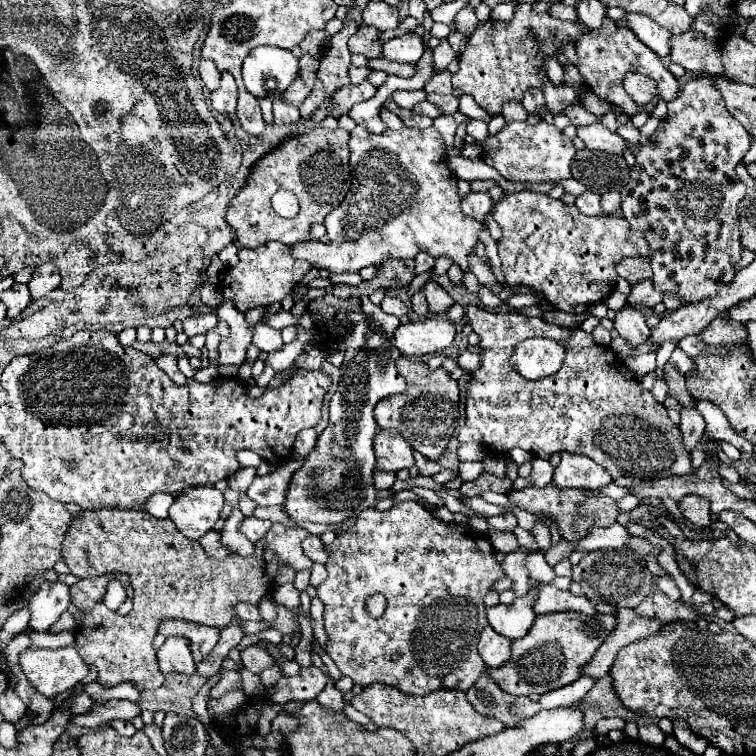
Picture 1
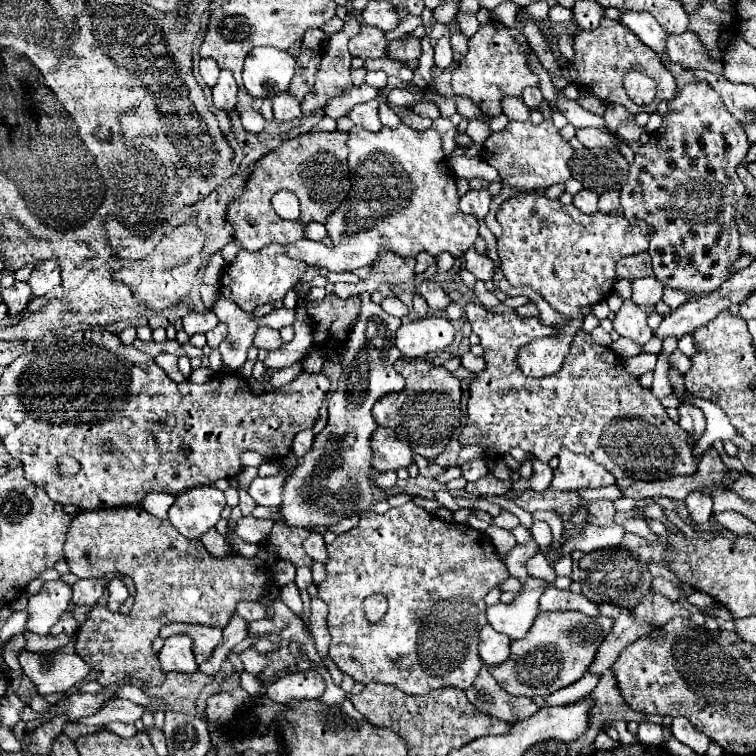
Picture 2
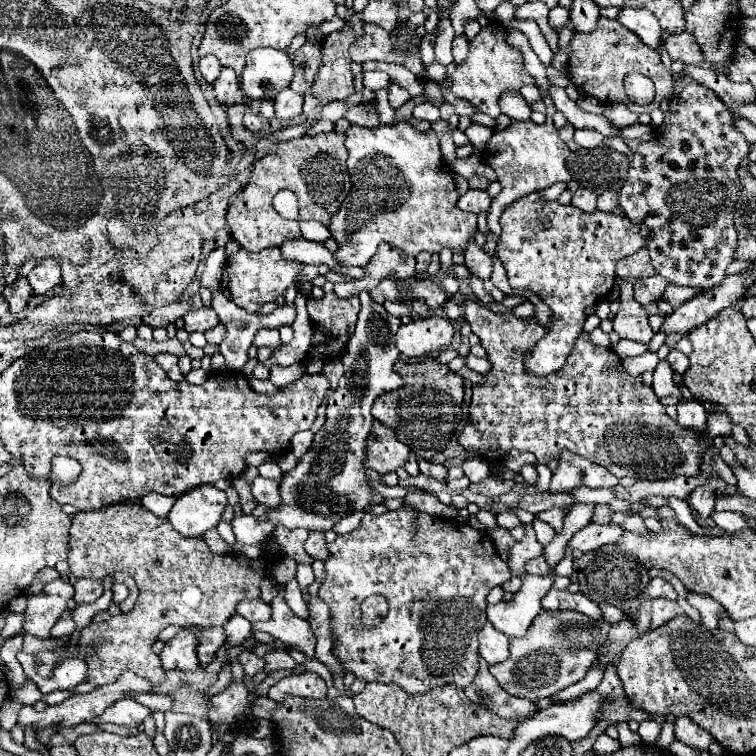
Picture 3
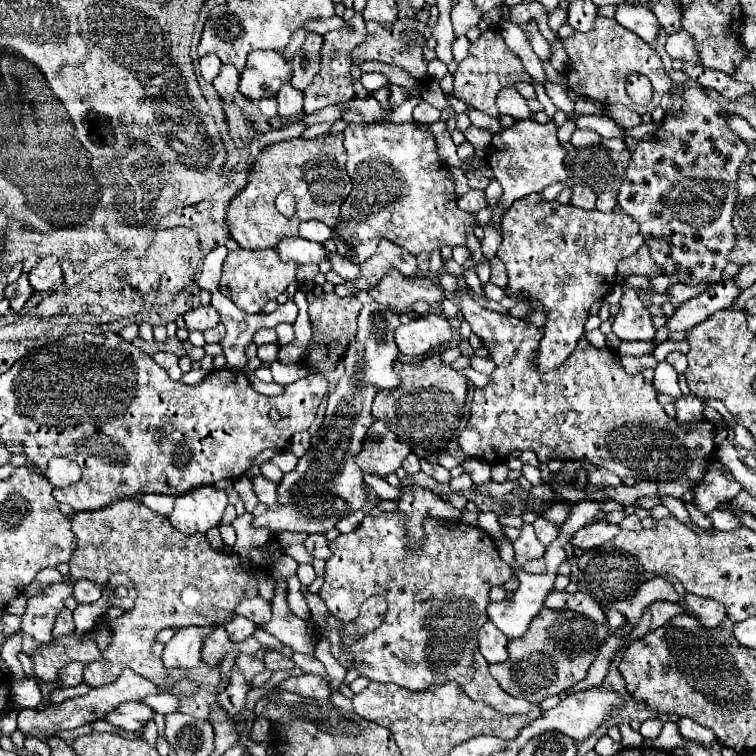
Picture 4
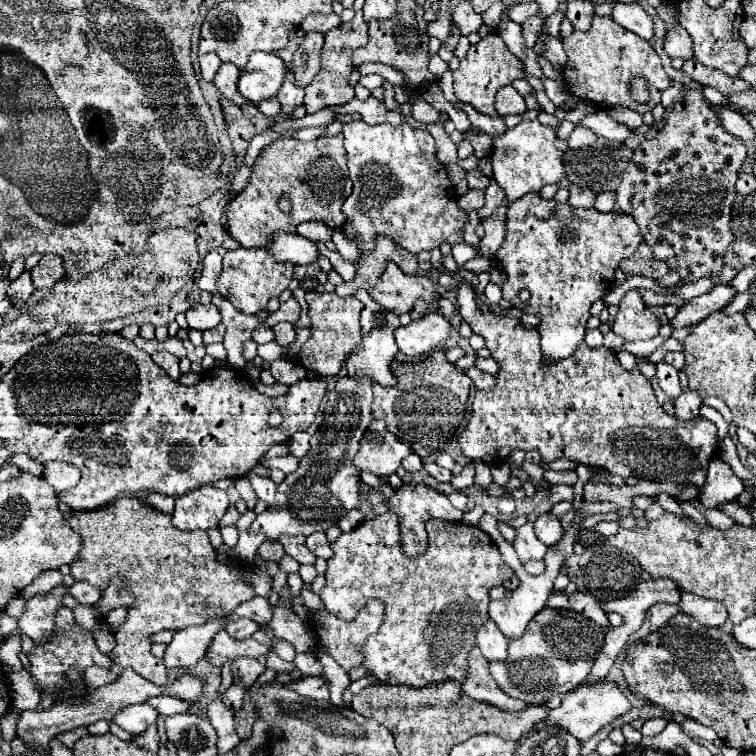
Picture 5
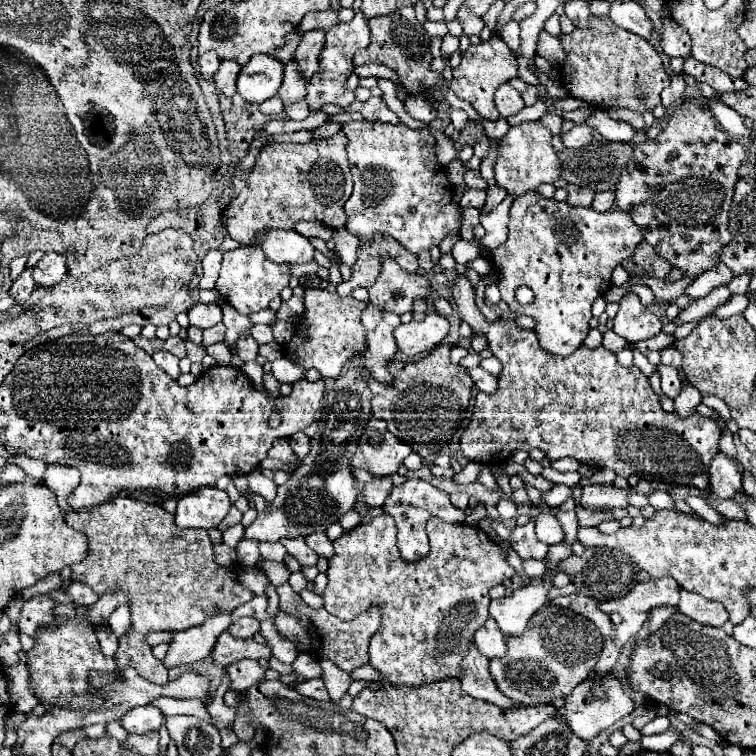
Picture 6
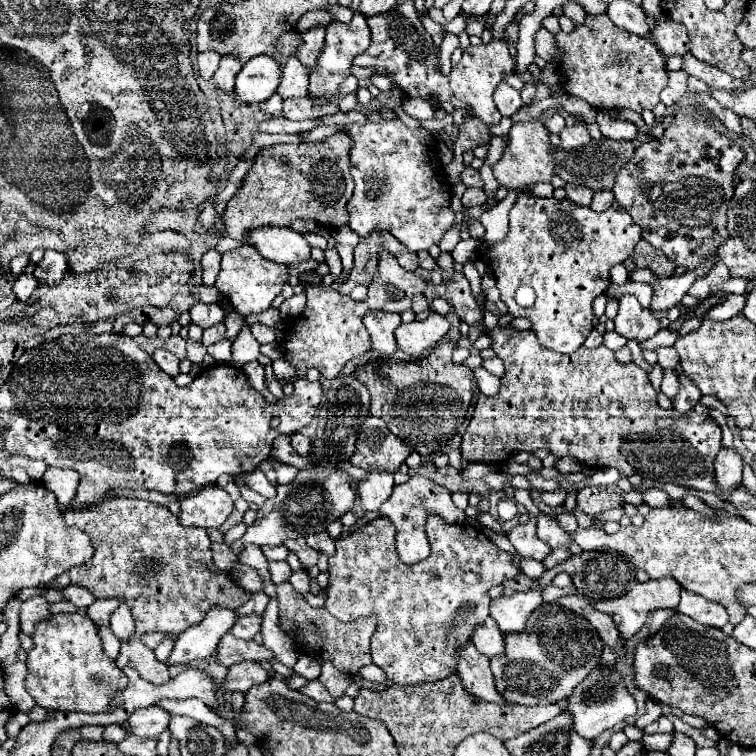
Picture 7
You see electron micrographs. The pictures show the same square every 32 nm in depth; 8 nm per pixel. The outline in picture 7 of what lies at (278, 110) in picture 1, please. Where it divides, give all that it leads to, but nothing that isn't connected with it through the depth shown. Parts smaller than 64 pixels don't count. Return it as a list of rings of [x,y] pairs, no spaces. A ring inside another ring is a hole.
[[[292,54],[290,60],[284,64],[284,72],[282,72],[282,82],[278,86],[278,94],[284,100],[308,96],[308,70],[300,64],[296,54]]]

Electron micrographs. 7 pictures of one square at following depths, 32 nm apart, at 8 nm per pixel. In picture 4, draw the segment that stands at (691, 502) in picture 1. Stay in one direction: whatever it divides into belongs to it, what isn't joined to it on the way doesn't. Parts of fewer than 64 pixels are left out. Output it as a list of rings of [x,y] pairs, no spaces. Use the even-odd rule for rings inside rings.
[[[712,466],[704,476],[704,480],[700,482],[700,486],[694,488],[692,504],[704,516],[708,516],[708,512],[712,512],[720,502],[734,498],[738,492],[740,492],[740,484],[736,480],[732,482],[726,480],[724,474],[716,466]]]

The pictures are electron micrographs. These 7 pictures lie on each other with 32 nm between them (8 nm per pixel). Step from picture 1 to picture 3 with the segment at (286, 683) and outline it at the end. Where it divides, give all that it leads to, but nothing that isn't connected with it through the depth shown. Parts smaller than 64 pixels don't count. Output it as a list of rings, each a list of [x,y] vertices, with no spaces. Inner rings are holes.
[[[304,672],[304,674],[292,674],[278,684],[274,684],[268,690],[268,698],[274,702],[282,702],[286,696],[298,696],[298,698],[324,698],[326,696],[326,682],[314,674],[314,672]]]

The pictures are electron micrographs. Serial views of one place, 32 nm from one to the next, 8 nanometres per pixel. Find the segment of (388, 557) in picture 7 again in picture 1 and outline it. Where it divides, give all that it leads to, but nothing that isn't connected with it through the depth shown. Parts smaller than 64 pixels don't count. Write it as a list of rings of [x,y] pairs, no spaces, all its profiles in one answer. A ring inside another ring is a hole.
[[[406,500],[406,502],[400,502],[396,506],[392,506],[390,510],[368,510],[368,512],[360,512],[358,520],[356,520],[356,526],[346,532],[346,534],[340,534],[336,536],[336,540],[326,546],[326,552],[328,552],[328,562],[326,562],[326,570],[328,570],[328,578],[318,586],[318,598],[322,600],[324,604],[324,630],[328,634],[328,642],[326,642],[326,652],[330,654],[330,658],[336,662],[338,670],[352,678],[354,684],[366,688],[368,684],[374,684],[374,682],[382,682],[382,684],[388,684],[388,686],[394,686],[406,694],[418,694],[418,696],[426,696],[430,692],[436,692],[436,690],[468,690],[472,688],[472,684],[476,684],[476,680],[480,678],[482,670],[486,668],[486,664],[480,660],[480,654],[476,650],[476,644],[478,644],[478,638],[480,638],[480,632],[484,626],[488,626],[488,620],[486,620],[486,608],[484,608],[484,602],[482,598],[490,592],[490,584],[498,578],[504,578],[504,570],[500,566],[500,562],[494,558],[494,548],[488,540],[488,536],[484,534],[478,534],[474,528],[466,526],[466,524],[444,524],[440,520],[436,520],[432,516],[432,512],[428,512],[424,506],[420,506],[418,502],[414,500]],[[372,594],[384,594],[386,596],[386,612],[384,616],[380,616],[378,620],[372,620],[368,614],[366,614],[366,598],[372,596]]]

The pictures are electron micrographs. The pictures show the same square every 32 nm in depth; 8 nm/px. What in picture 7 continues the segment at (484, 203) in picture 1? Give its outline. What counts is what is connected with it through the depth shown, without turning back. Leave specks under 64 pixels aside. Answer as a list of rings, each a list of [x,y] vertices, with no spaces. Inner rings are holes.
[[[468,188],[462,196],[462,206],[470,208],[470,206],[482,206],[486,202],[486,194],[482,188]]]

